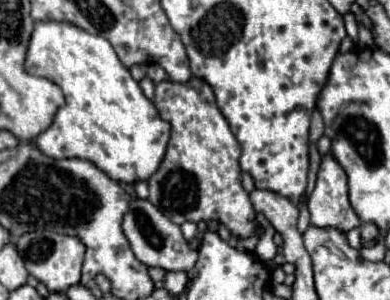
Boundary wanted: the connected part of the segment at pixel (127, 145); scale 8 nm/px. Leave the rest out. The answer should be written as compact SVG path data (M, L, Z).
M37 21L25 71L51 79L65 93L65 107L55 115L53 125L35 139L35 145L53 159L79 157L97 165L113 181L147 181L161 165L169 143L171 125L163 121L129 69L121 65L105 37L91 35L71 23Z

